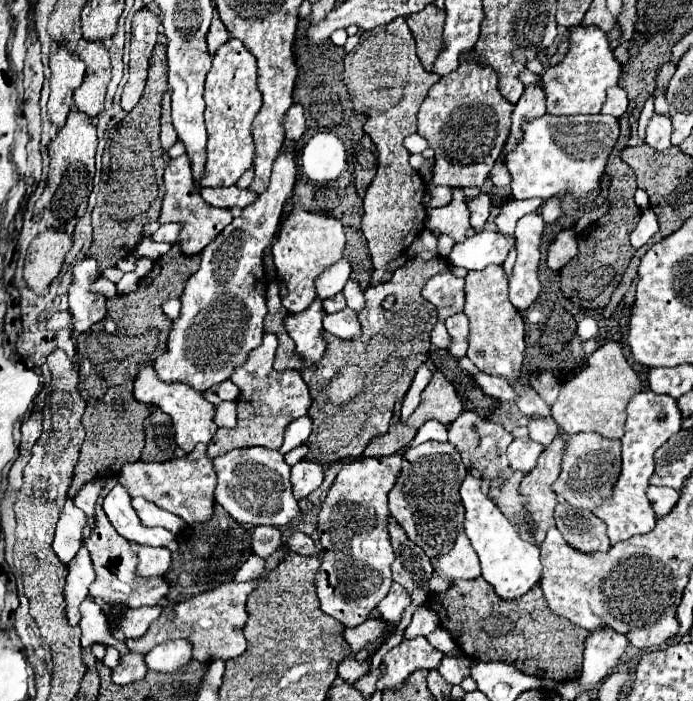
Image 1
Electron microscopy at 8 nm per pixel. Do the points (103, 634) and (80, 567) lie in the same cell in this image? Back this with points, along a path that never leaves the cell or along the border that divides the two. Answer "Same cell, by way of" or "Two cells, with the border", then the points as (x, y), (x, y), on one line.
Two cells, with the border (78, 627), (81, 621), (80, 607), (81, 604), (87, 599)

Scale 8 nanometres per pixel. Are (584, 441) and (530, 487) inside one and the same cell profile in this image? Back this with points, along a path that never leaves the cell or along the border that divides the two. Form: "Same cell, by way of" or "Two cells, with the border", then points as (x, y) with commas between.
Two cells, with the border (557, 495), (553, 492), (552, 485), (559, 477), (563, 450), (565, 449), (564, 441), (558, 436)

